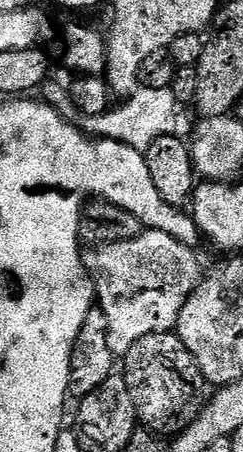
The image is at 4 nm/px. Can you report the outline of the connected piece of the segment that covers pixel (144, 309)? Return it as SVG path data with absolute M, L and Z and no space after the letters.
M143 229L132 240L107 242L85 255L84 261L96 291L100 308L110 321L110 347L119 355L125 356L138 340L153 333L168 333L177 327L184 312L186 302L194 295L194 289L200 281L198 258L195 251L182 242L176 241L159 230Z

